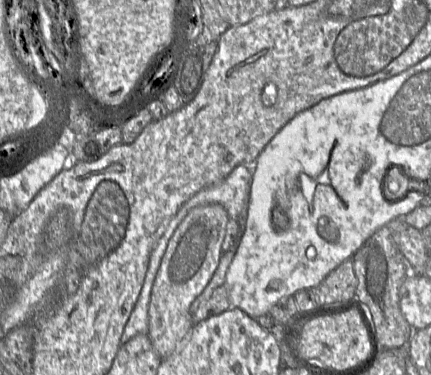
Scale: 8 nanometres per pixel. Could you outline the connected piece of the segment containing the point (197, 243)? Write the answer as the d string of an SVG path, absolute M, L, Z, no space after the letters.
M208 204L192 209L184 218L168 242L159 270L155 277L148 310L148 333L158 355L164 359L172 355L194 327L190 306L203 292L213 277L222 255L222 243L230 217L220 204Z

